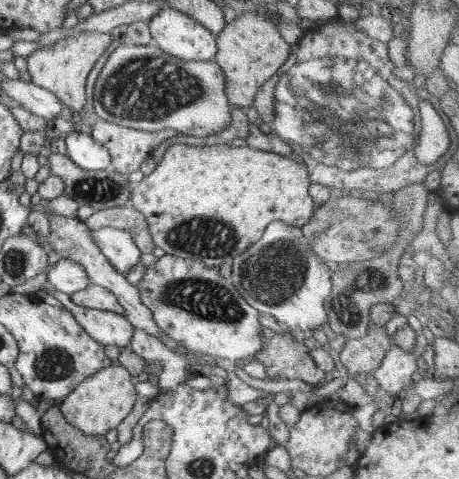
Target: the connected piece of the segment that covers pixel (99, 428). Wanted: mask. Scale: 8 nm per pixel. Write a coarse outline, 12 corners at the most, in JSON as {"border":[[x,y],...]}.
{"border":[[108,365],[58,407],[86,434],[116,429],[138,399],[135,379]]}

